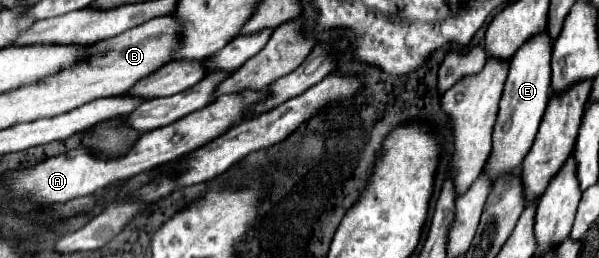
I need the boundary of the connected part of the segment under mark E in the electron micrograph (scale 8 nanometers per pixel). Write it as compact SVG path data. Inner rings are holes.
M544 28L544 32L538 32L532 38L528 38L524 46L510 60L510 72L508 72L504 94L500 100L500 112L498 112L498 120L496 120L494 136L492 136L492 152L484 166L490 180L502 174L516 172L532 146L532 140L538 132L538 126L540 126L540 120L542 120L542 114L546 110L550 90L552 90L550 88L552 44L554 44L552 36L548 28Z

